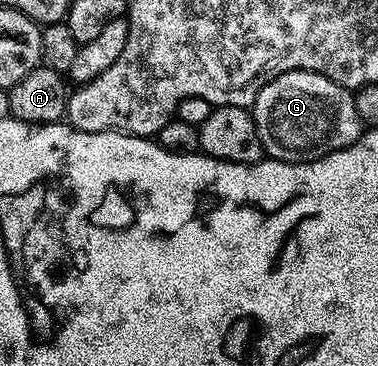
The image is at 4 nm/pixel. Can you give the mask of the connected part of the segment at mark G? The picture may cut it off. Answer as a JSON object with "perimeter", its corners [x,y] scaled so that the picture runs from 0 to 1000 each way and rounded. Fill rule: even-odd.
{"perimeter":[[[804,189],[765,194],[690,238],[669,290],[669,317],[696,415],[720,440],[836,440],[881,413],[923,402],[955,361],[931,246],[881,227],[881,216],[860,205]]]}

